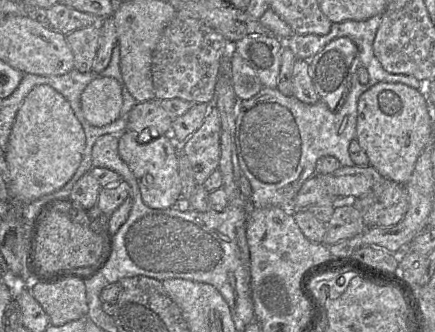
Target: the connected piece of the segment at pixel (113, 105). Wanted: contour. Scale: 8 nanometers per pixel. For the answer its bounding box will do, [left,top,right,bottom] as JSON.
[81,75,122,127]

